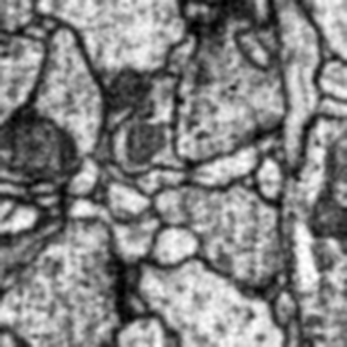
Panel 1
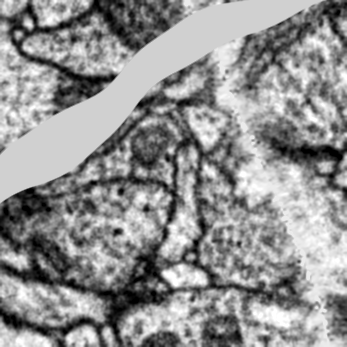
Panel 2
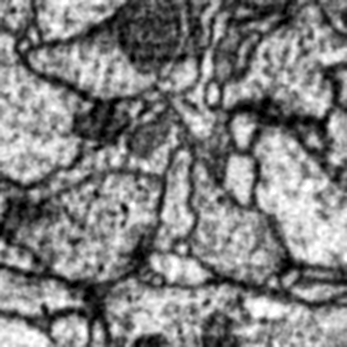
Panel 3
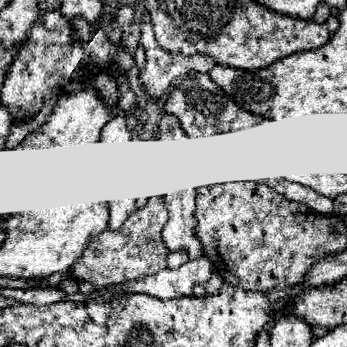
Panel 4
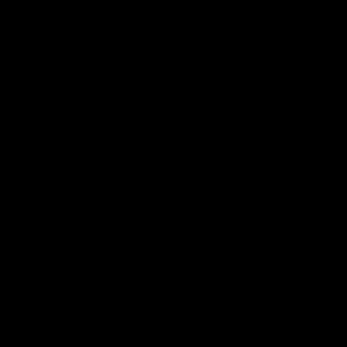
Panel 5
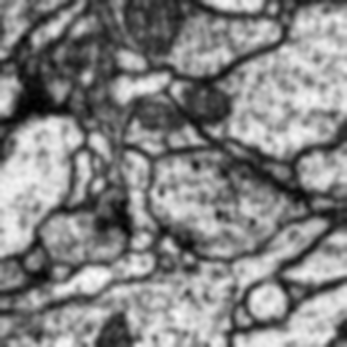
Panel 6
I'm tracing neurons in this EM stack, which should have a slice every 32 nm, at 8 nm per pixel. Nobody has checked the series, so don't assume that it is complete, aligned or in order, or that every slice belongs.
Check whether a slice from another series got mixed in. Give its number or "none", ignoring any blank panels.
none

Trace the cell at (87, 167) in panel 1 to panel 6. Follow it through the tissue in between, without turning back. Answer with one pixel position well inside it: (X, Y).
(131, 63)

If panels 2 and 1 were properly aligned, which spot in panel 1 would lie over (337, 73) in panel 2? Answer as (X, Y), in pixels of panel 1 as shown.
(47, 322)

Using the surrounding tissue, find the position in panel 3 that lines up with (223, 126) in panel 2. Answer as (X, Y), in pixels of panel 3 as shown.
(215, 124)

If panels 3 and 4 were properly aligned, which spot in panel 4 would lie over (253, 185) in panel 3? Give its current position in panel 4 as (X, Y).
(107, 208)

